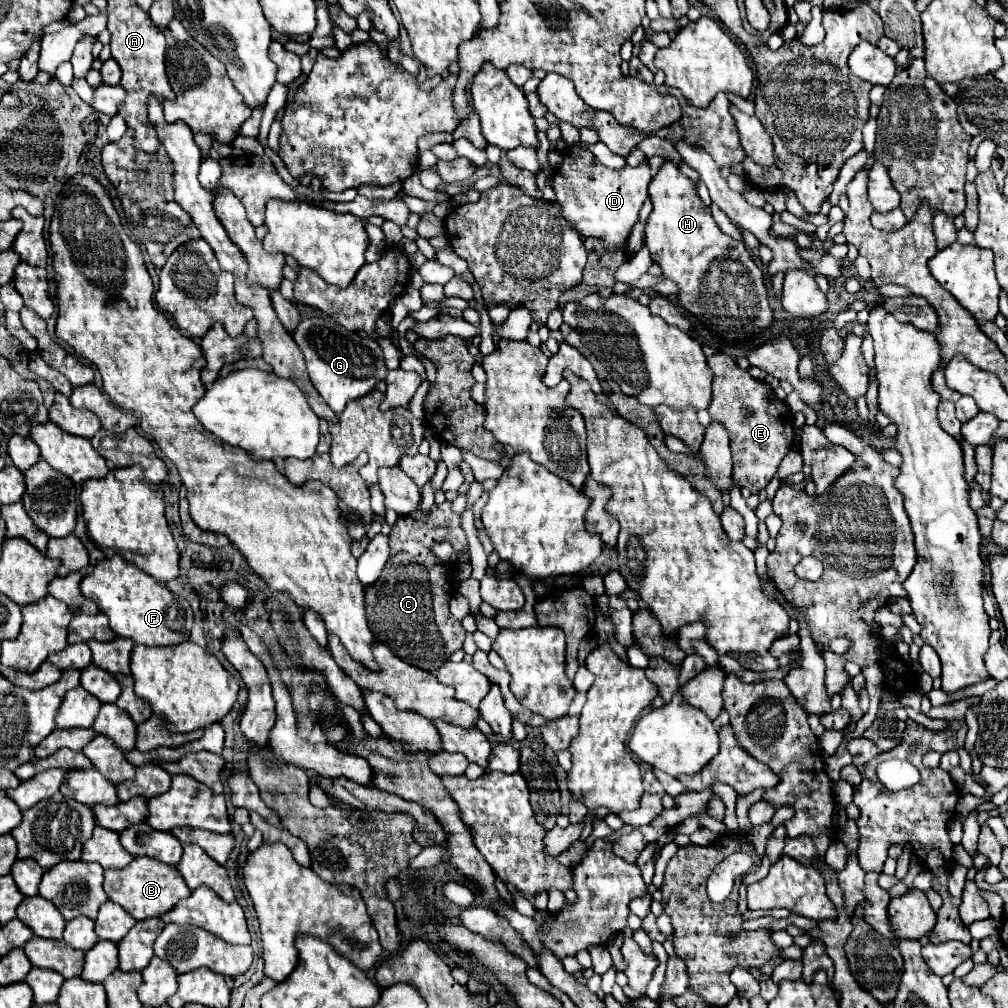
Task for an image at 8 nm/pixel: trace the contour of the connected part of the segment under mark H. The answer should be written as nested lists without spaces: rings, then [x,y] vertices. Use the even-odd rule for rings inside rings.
[[[666,160],[658,174],[652,178],[648,186],[648,194],[652,200],[652,212],[646,220],[646,248],[650,250],[650,256],[656,264],[662,266],[664,278],[670,278],[678,284],[678,302],[682,308],[686,308],[692,316],[696,316],[704,326],[710,326],[718,334],[718,338],[726,342],[734,340],[748,340],[752,334],[768,328],[772,324],[772,308],[768,304],[768,294],[764,286],[762,270],[752,262],[746,246],[724,234],[718,224],[714,222],[710,208],[700,200],[696,192],[696,184],[684,176],[674,162]],[[730,308],[734,312],[736,324],[730,326]]]

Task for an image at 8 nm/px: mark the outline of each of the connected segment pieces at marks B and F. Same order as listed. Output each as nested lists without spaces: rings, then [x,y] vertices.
[[[148,856],[134,858],[128,864],[128,868],[122,870],[108,868],[104,874],[104,892],[114,904],[120,904],[136,920],[146,920],[162,912],[168,912],[170,908],[174,908],[174,904],[180,898],[190,896],[186,882],[182,880],[182,876],[176,872],[174,866],[162,864],[158,860],[150,860]]]
[[[120,556],[96,562],[92,572],[82,578],[80,590],[88,600],[98,604],[100,612],[108,616],[110,628],[116,636],[130,638],[136,644],[146,646],[172,646],[186,642],[190,636],[194,622],[192,608],[188,604],[180,604],[178,598],[162,586],[162,582],[154,580],[146,572],[140,572],[134,564],[128,564]]]

